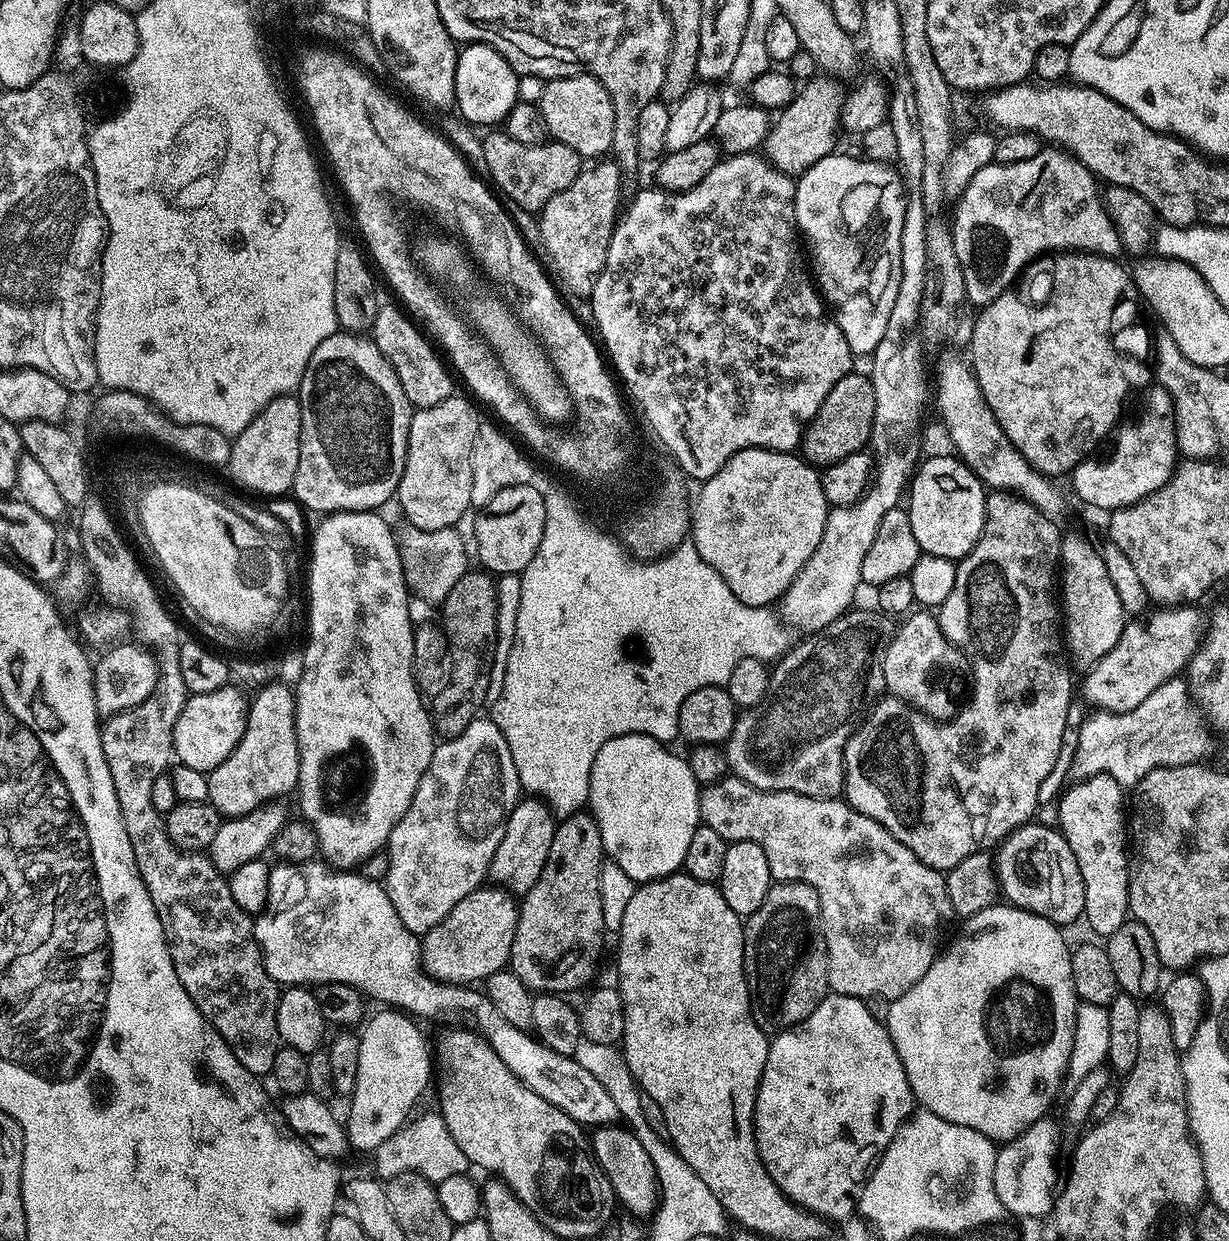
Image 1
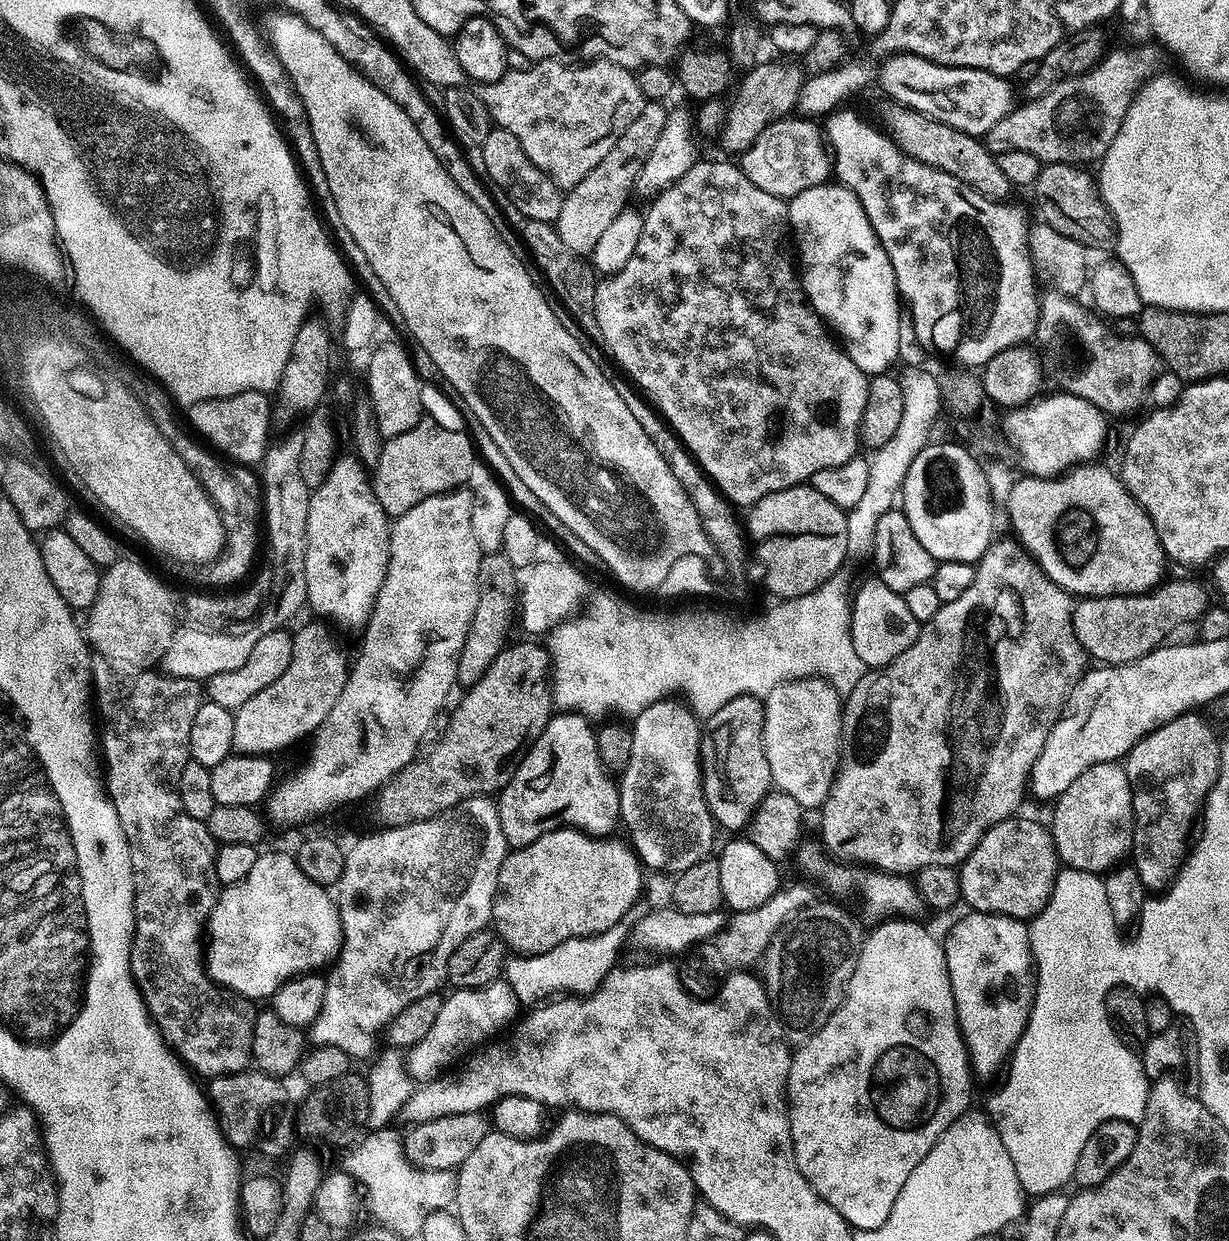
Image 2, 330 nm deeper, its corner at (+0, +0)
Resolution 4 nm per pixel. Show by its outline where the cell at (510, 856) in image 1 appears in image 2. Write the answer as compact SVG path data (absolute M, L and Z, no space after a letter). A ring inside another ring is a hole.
M574 712L553 715L532 748L522 758L514 778L498 793L500 825L509 849L515 850L559 828L579 828L589 836L611 837L620 824L620 790L600 757L596 728L589 717Z

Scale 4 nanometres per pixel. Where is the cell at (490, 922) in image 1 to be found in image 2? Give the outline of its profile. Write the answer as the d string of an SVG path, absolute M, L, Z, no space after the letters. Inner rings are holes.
M559 828L550 834L542 834L542 838L530 842L526 846L509 851L502 862L502 870L500 871L502 891L497 895L496 901L492 904L492 920L494 921L495 931L498 933L500 939L504 941L505 945L513 953L533 956L539 952L550 950L567 940L574 940L582 936L596 936L600 932L610 930L610 926L614 926L629 915L628 911L635 906L636 899L639 898L640 891L644 888L643 874L645 875L645 873L642 871L640 857L636 855L631 843L625 842L623 839L621 839L622 841L616 839L589 836L587 832L579 828Z

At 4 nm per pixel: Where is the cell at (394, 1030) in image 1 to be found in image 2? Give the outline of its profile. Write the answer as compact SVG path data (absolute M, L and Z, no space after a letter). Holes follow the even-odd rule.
M503 978L485 988L455 989L450 994L445 997L430 1033L409 1053L408 1070L417 1083L439 1079L446 1068L461 1061L466 1053L495 1039L496 1034L517 1019L519 1001L513 994L513 988Z

